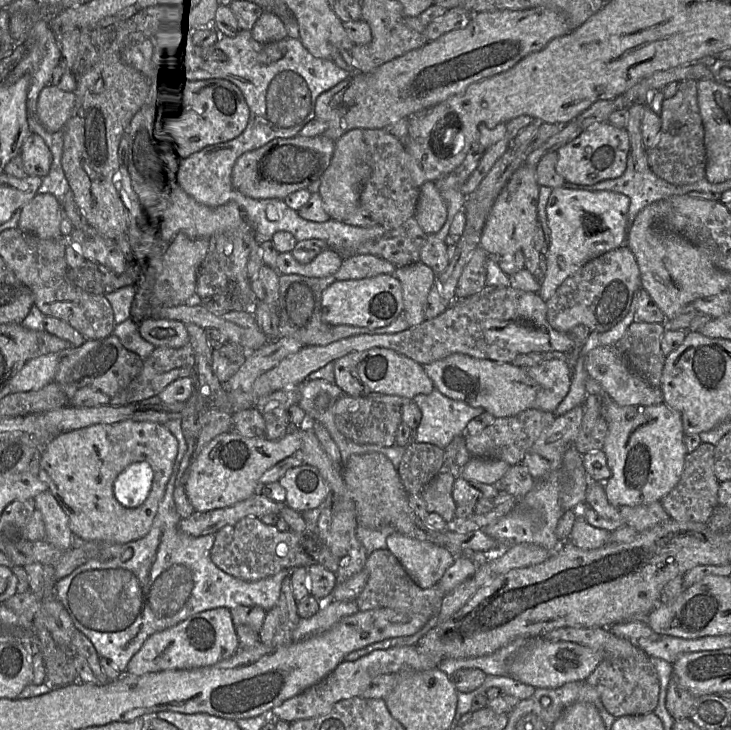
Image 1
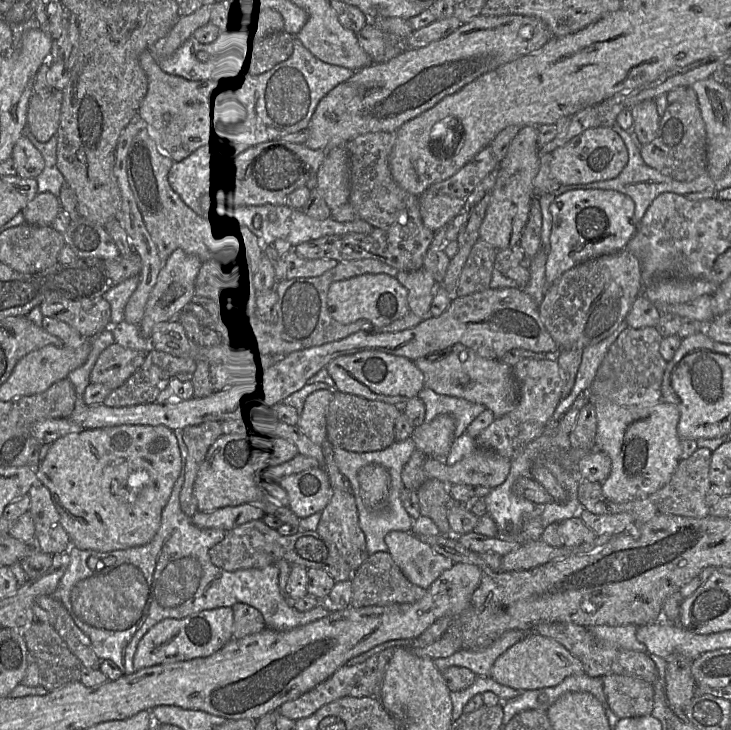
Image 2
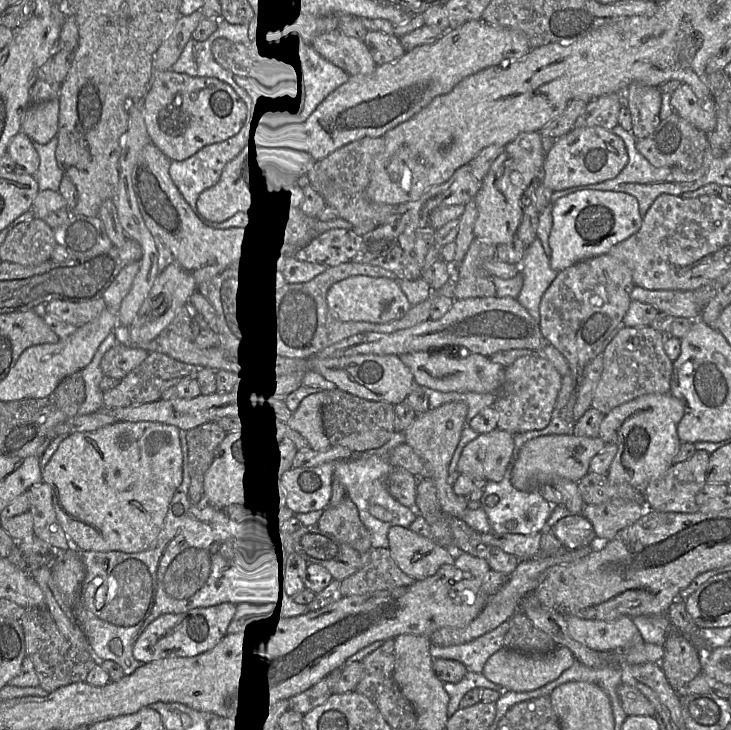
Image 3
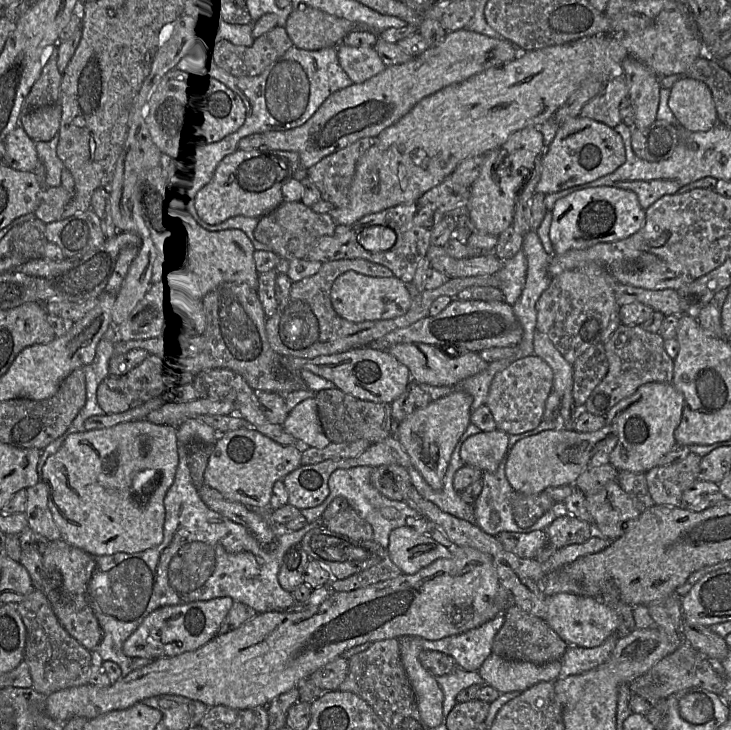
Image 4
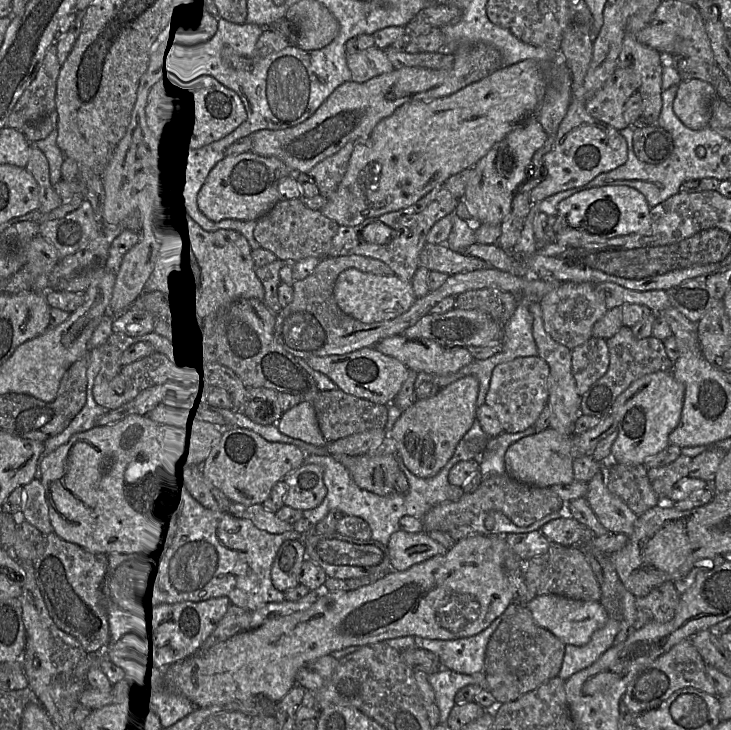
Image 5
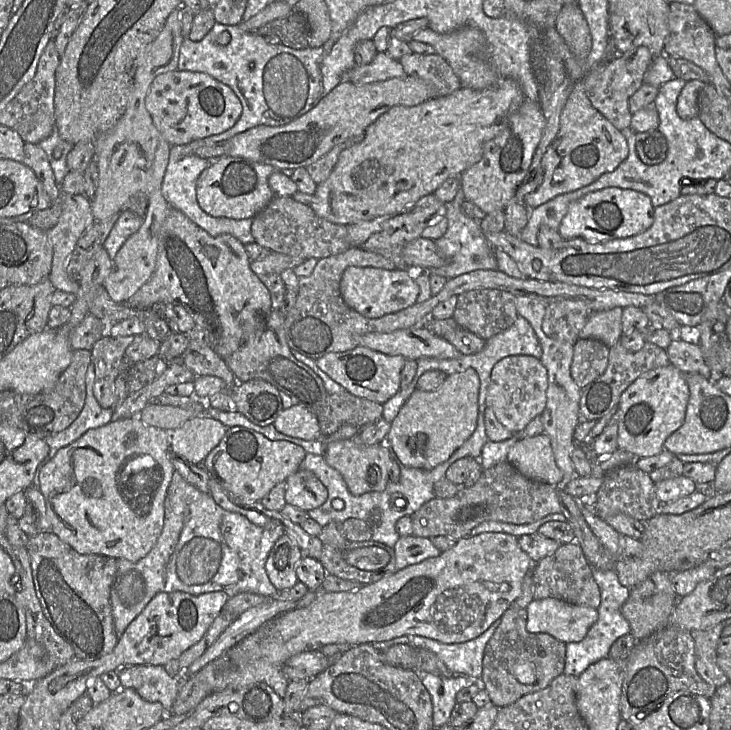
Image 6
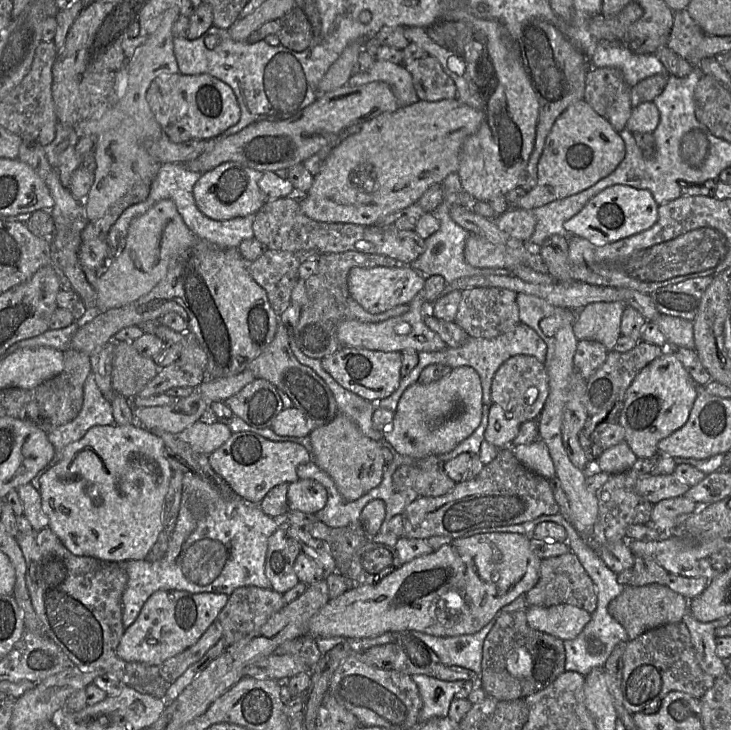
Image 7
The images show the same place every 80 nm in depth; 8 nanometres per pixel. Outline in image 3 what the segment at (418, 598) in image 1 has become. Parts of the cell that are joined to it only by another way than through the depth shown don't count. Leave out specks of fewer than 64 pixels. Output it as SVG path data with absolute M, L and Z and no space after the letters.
M372 548L369 562L351 576L343 579L340 590L343 596L363 595L409 586L415 581L398 567L389 549Z

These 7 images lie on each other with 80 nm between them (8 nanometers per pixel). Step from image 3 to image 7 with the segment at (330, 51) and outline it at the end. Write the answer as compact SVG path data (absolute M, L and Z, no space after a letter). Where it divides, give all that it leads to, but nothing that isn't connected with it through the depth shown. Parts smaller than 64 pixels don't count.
M376 59L372 67L366 72L353 74L348 84L361 86L372 82L388 84L398 101L399 107L410 106L419 101L411 74L403 64Z

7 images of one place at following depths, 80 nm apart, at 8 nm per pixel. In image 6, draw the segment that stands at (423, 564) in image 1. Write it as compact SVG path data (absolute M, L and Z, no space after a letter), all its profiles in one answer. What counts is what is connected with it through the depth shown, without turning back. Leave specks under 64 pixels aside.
M414 535L400 536L393 549L396 570L418 564L441 554L441 551L433 545L431 539Z

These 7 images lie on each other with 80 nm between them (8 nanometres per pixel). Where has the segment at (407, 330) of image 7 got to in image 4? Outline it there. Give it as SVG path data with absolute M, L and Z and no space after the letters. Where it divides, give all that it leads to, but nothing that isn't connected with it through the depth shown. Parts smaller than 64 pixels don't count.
M415 342L395 344L387 351L409 369L412 381L432 386L452 386L481 372L488 366L488 363L477 352L457 352L458 356L451 357L445 352L445 349L447 348Z

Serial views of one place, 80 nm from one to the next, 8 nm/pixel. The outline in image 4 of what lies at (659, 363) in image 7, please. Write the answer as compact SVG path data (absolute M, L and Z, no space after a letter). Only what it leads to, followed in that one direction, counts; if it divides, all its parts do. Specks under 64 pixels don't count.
M650 382L617 403L606 415L605 423L618 438L610 454L610 464L618 471L647 473L676 444L674 431L681 421L684 397L672 383Z

